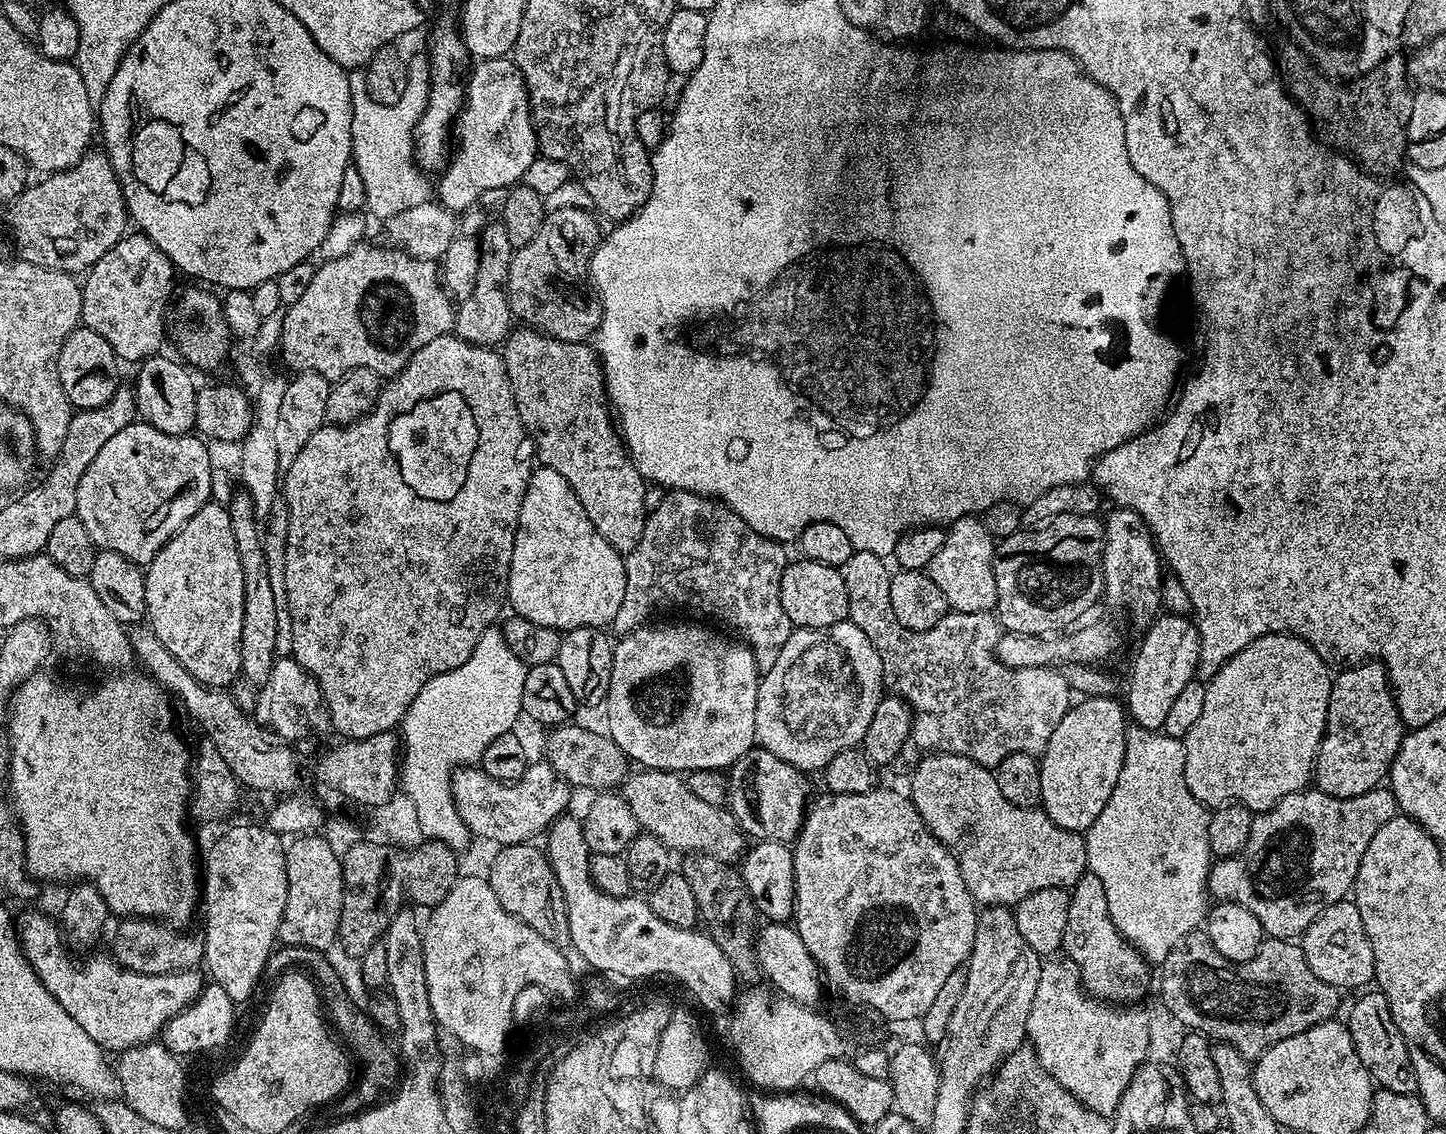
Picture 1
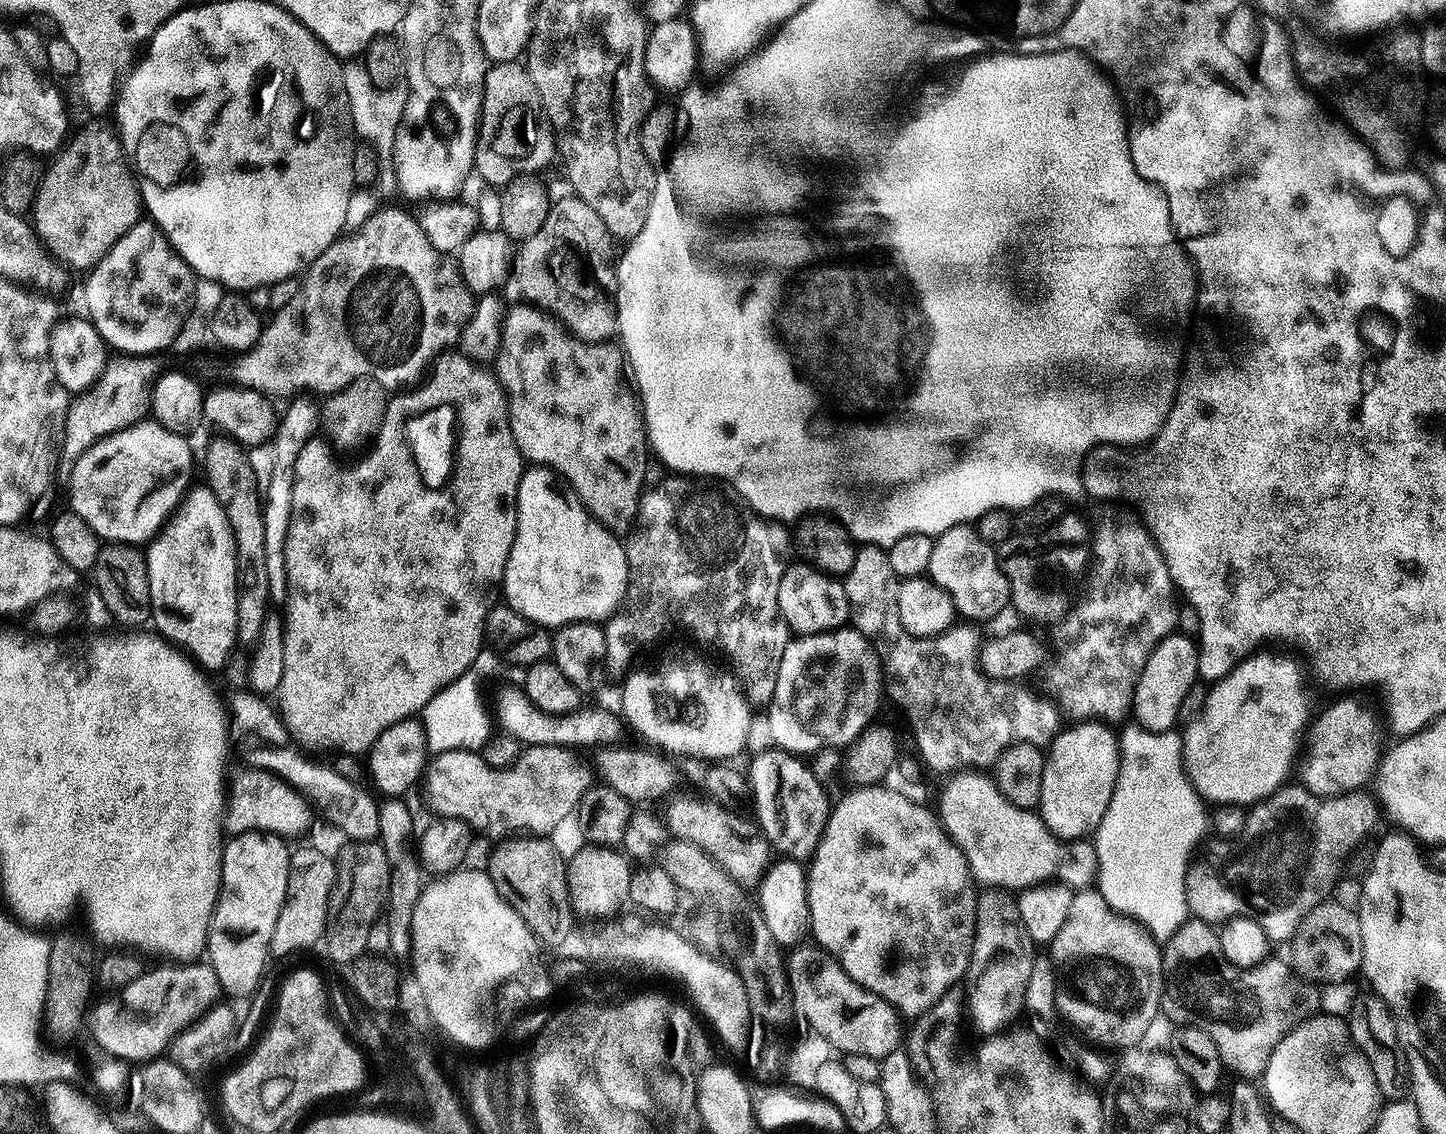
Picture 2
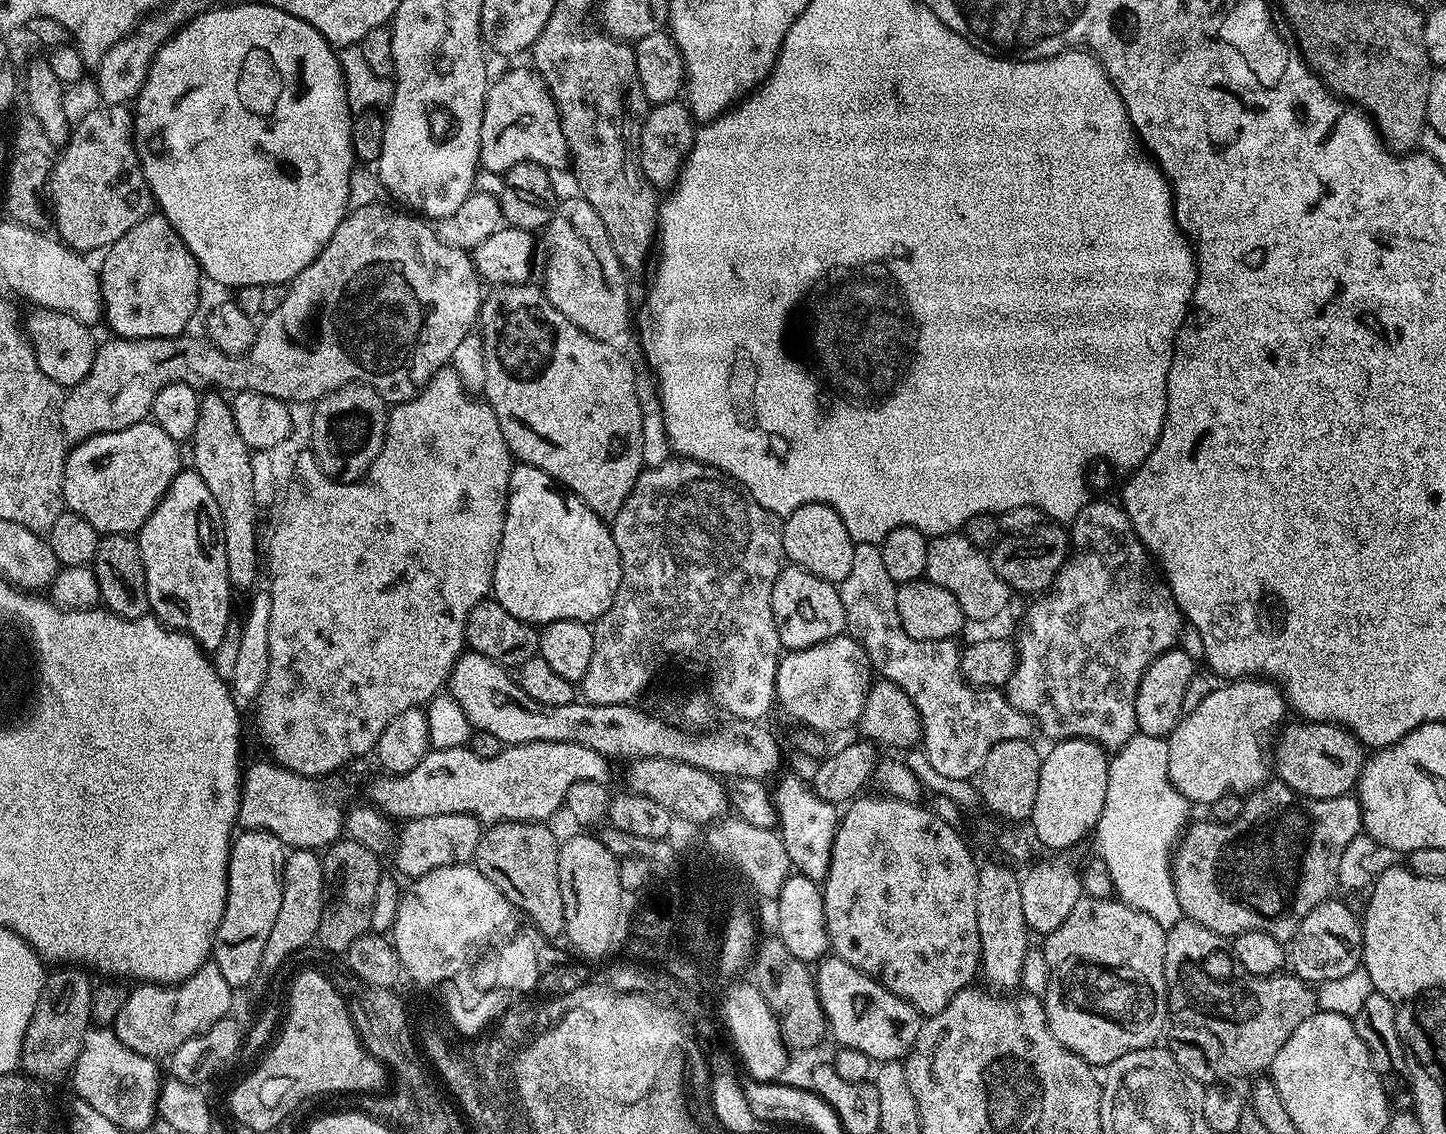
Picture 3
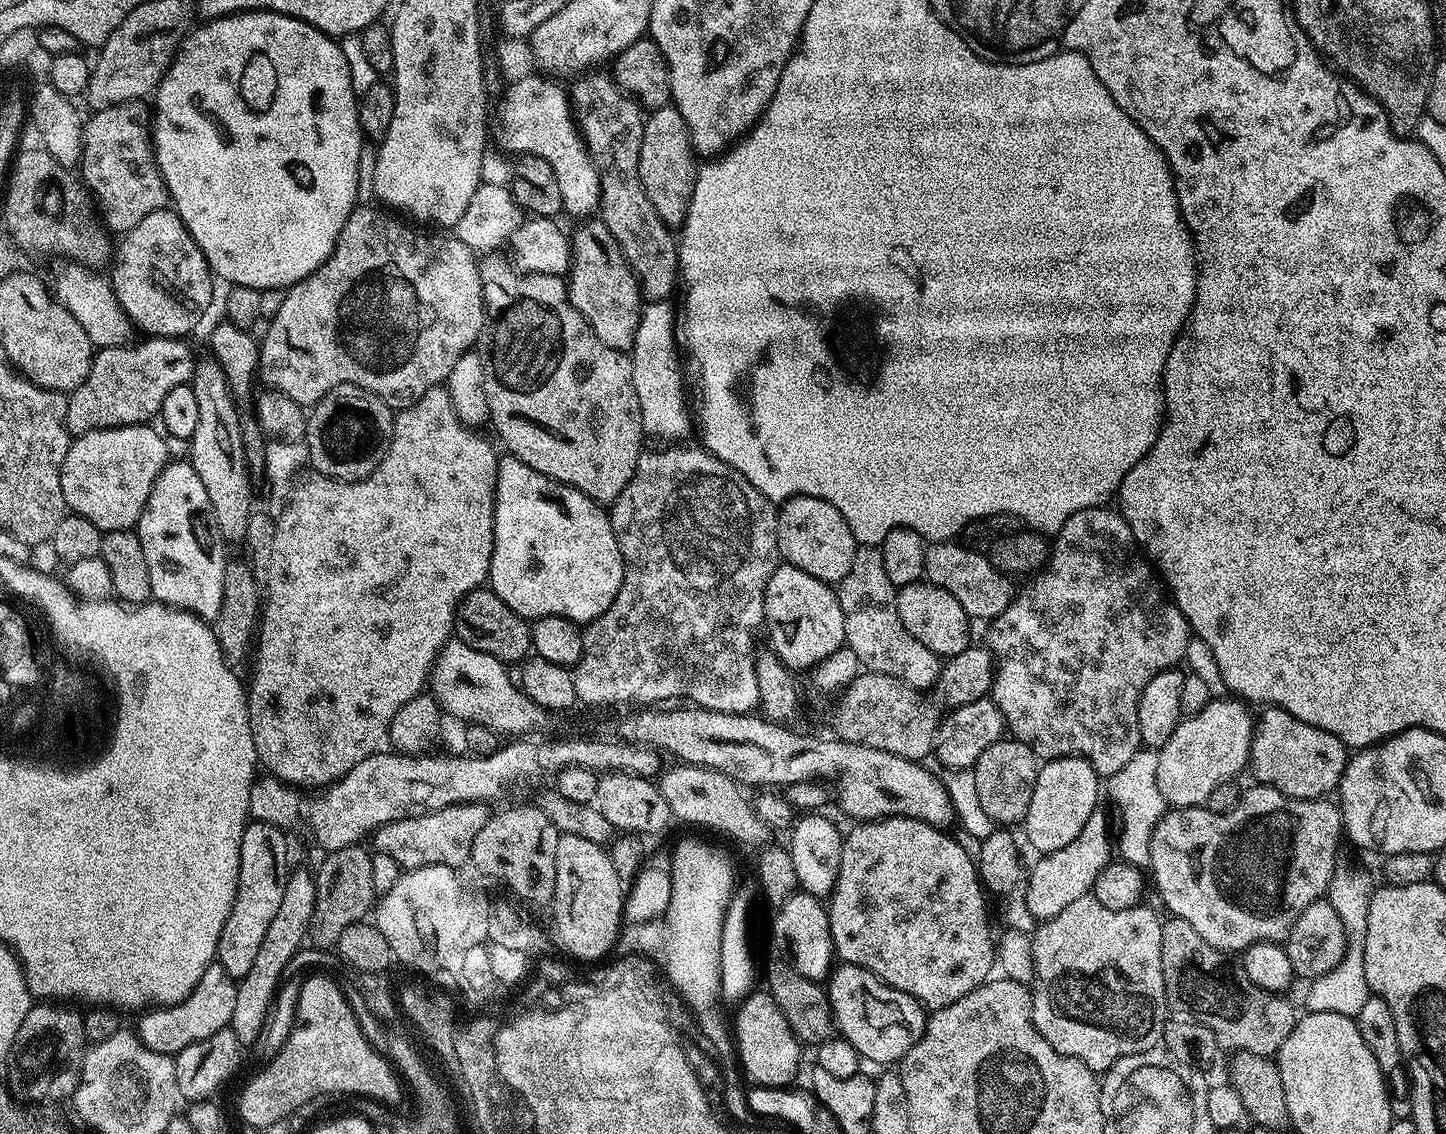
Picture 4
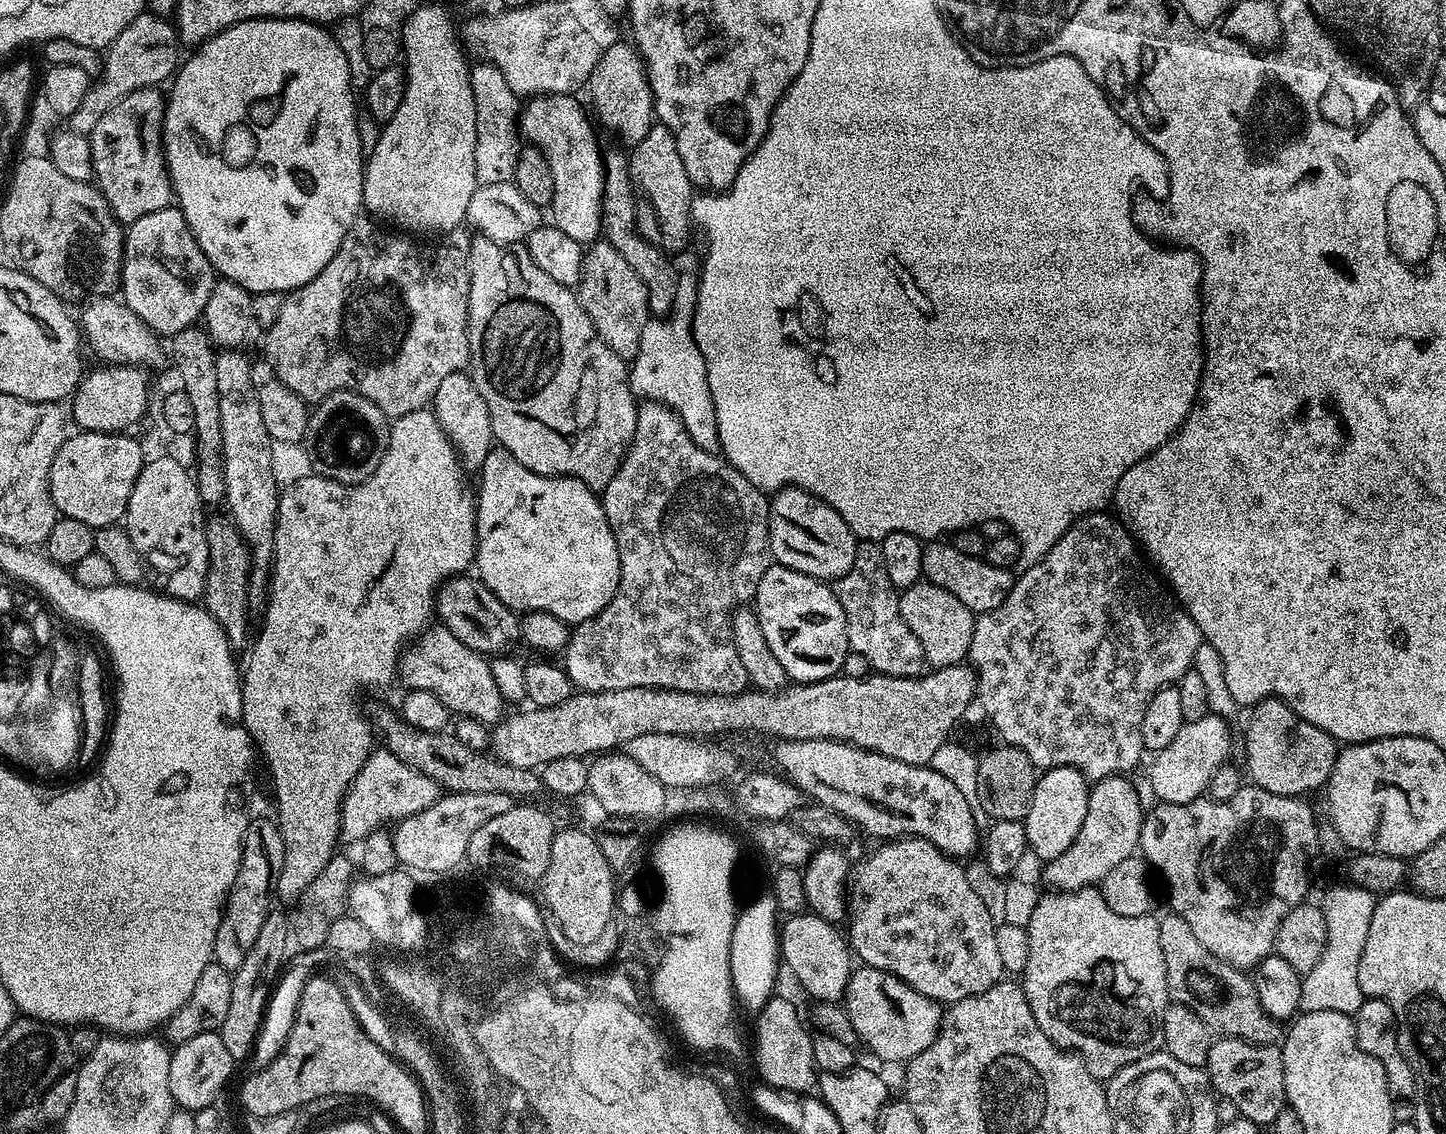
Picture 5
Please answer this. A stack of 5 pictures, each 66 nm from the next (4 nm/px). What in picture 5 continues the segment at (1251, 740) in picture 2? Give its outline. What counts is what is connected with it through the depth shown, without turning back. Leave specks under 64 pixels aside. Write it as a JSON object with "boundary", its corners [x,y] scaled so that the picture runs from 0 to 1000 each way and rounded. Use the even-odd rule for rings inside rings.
{"boundary":[[[835,631],[828,637],[819,638],[815,644],[812,654],[806,658],[806,661],[799,664],[797,670],[797,698],[803,709],[820,709],[824,705],[829,705],[835,698],[837,686],[840,686],[840,679],[850,669],[849,662],[852,660],[852,653],[846,649],[849,642],[843,631]]]}

